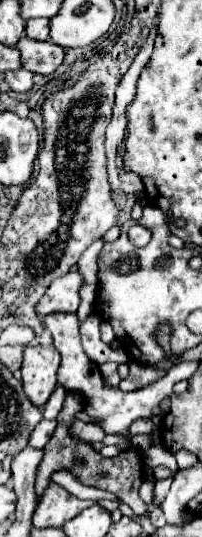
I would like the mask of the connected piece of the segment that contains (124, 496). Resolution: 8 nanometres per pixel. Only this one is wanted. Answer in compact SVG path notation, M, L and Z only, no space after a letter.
M69 392L67 394L67 400L63 404L63 410L59 412L57 416L57 428L55 428L55 434L51 436L51 440L47 442L47 446L43 448L45 456L39 464L39 470L37 470L37 494L43 494L43 490L47 490L47 486L53 482L51 476L59 470L69 470L81 484L87 484L87 486L95 486L95 488L101 488L101 490L107 490L107 492L113 492L115 496L119 496L137 516L145 516L147 514L147 504L141 500L139 496L139 486L143 482L143 468L141 466L133 466L137 464L139 456L135 454L135 450L129 450L129 452L121 452L119 454L119 460L115 460L115 466L103 466L103 456L101 452L97 452L89 442L85 440L79 440L77 436L71 436L69 434L69 428L71 424L75 422L75 414L77 412L83 412L85 410L85 404L87 400L79 394L79 392Z

